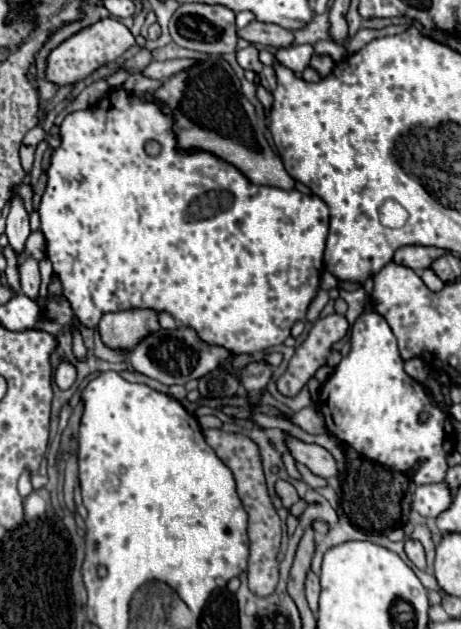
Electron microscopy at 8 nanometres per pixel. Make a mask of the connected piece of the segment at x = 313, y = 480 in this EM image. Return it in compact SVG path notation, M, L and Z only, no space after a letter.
M297 463L297 469L299 469L299 473L301 473L301 477L303 477L303 481L309 485L309 487L313 487L313 489L317 489L317 487L325 487L327 485L327 481L323 479L323 477L319 477L319 475L315 475L315 473L311 473L305 465L301 465L301 463Z

